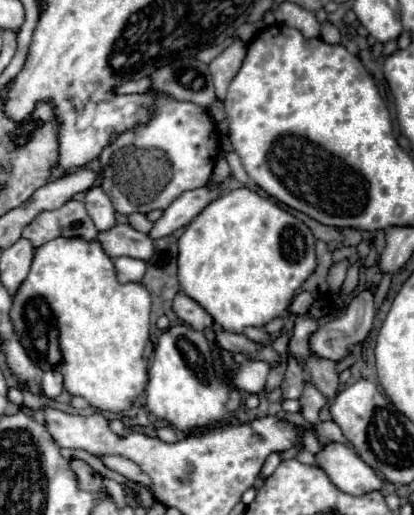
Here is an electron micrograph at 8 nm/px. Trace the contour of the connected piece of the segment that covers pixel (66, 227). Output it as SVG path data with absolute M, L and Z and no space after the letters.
M67 201L63 207L55 211L41 213L31 225L25 227L23 237L27 237L35 247L63 235L63 237L83 237L83 239L95 239L97 227L93 225L91 217L85 211L85 205L81 201Z

